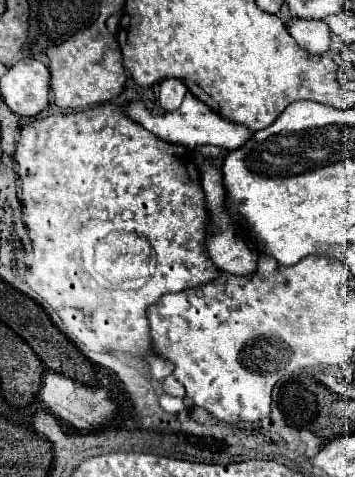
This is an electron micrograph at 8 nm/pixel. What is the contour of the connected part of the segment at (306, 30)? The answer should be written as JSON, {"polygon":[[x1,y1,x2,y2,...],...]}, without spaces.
{"polygon":[[292,18,284,22,288,34,310,54,326,54,330,48,330,30,322,20]]}

